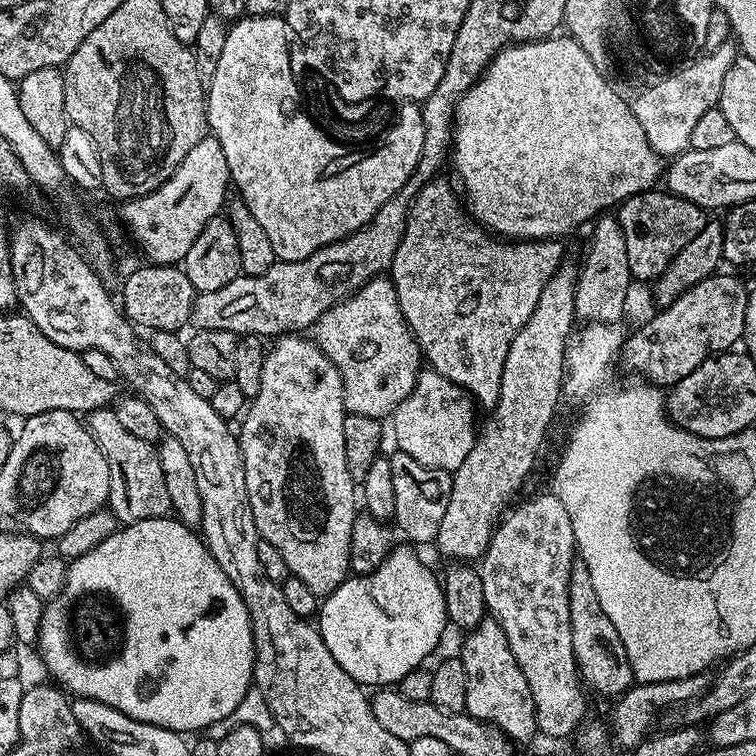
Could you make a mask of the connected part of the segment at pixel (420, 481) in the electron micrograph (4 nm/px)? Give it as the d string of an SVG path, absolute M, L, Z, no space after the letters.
M399 450L390 456L390 471L394 478L394 524L405 536L405 541L413 545L431 545L442 526L442 518L446 514L446 506L452 493L452 473L433 470L422 466L422 462L414 462L410 454Z

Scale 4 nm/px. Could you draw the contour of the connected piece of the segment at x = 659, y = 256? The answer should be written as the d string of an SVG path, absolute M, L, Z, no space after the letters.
M649 190L623 201L618 208L618 219L626 238L626 258L633 277L637 281L652 282L670 266L674 254L702 230L706 212L694 202L686 202L667 190Z

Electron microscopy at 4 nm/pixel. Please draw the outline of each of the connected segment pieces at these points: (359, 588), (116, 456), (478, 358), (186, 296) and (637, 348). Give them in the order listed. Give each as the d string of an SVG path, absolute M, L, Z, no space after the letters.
M404 546L408 548L393 547L381 564L372 572L367 574L352 574L347 580L330 593L329 596L323 597L322 603L318 608L318 627L320 629L320 637L326 642L326 646L330 650L330 654L334 654L334 662L338 662L338 666L342 666L342 670L346 670L346 674L350 674L350 678L354 678L361 686L369 686L368 684L380 684L376 686L396 686L399 685L402 678L406 678L406 674L410 674L410 670L421 667L425 663L424 659L435 650L440 644L440 639L444 636L444 628L449 627L448 615L446 614L446 598L444 597L444 585L441 577L436 576L430 569L424 565L424 560L419 556L417 549L412 546Z
M111 407L87 413L86 423L110 466L107 507L111 508L117 521L126 525L168 516L172 512L172 503L170 494L166 494L166 482L162 479L162 462L158 462L156 448L142 442L142 438L134 438L130 430L125 430Z
M433 178L429 180L420 189L416 199L413 200L412 207L408 210L406 234L392 259L390 279L396 288L396 297L398 298L398 306L402 310L402 318L408 324L408 329L411 330L413 338L418 342L427 367L433 372L442 374L442 378L450 378L450 382L454 382L458 387L464 389L481 409L484 407L485 410L491 410L496 407L500 397L502 366L506 366L506 354L510 354L510 342L514 342L514 338L522 330L522 326L526 326L530 314L534 314L534 306L538 306L538 298L542 298L542 290L546 290L546 282L550 282L552 275L559 270L561 264L565 263L566 256L564 256L563 246L560 245L563 243L559 239L509 242L504 238L497 238L469 215L461 197L458 195L457 189L455 192L446 181L440 179Z
M151 262L145 263L145 265L145 268L134 269L124 280L124 304L122 300L124 316L141 329L148 328L147 330L152 332L180 332L183 329L183 324L187 325L191 321L192 307L198 295L196 287L192 285L190 278L186 278L183 267Z
M717 274L698 282L698 286L690 286L670 306L659 309L641 328L627 333L622 349L622 364L629 368L629 373L639 374L647 383L657 386L671 386L686 378L702 362L711 356L718 356L721 352L735 349L741 343L746 326L746 302L748 301L748 288L736 276Z

